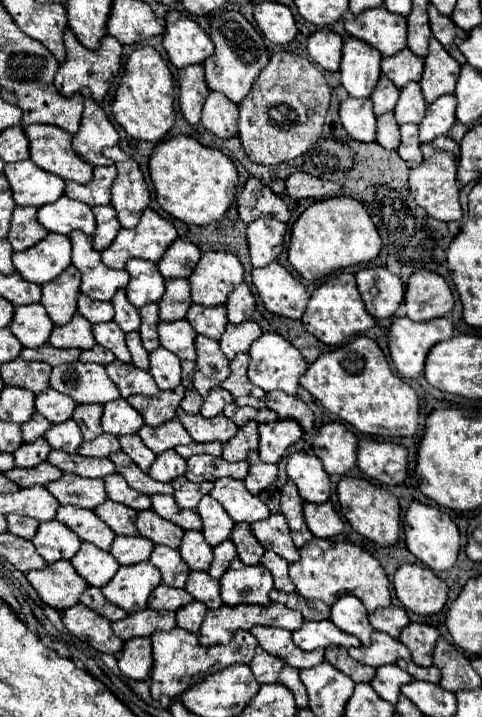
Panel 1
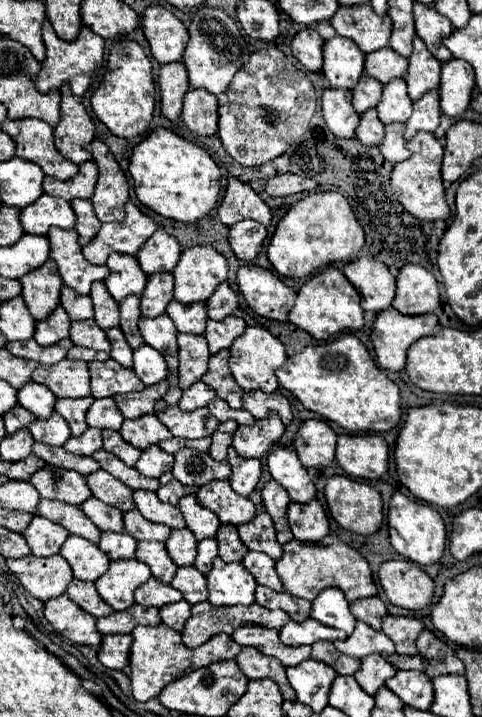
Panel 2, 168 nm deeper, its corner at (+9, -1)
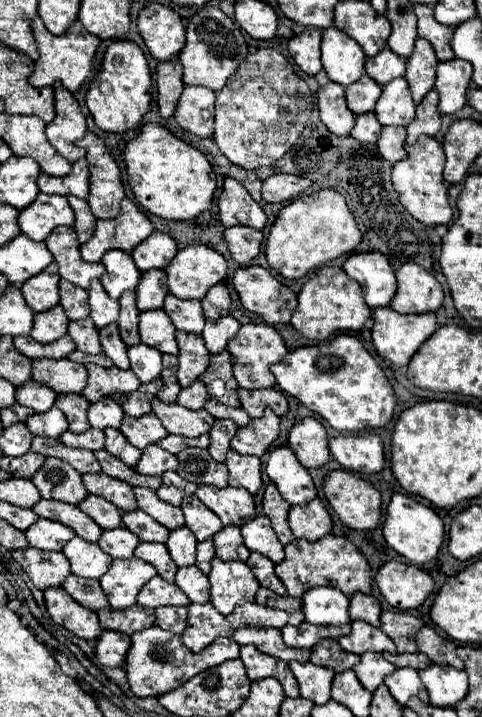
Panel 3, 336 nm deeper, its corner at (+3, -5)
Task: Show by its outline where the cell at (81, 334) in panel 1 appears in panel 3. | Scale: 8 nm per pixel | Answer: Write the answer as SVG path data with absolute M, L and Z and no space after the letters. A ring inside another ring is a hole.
M57 304L47 312L39 312L33 318L33 330L31 330L31 338L35 338L41 344L49 344L57 338L61 338L63 334L67 334L67 314L63 312L63 308Z

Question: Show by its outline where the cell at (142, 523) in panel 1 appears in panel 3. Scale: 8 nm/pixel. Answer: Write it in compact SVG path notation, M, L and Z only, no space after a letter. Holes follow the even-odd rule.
M143 510L123 512L121 514L121 520L123 520L123 526L129 528L133 534L137 534L139 540L143 540L143 542L167 542L169 530L165 526L159 526Z

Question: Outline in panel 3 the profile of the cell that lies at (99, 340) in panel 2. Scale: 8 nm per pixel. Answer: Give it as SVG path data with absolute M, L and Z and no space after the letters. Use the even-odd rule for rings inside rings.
M81 318L81 320L71 320L67 326L69 336L77 344L79 350L87 354L101 354L101 344L99 344L99 332L95 324L91 324L91 318Z

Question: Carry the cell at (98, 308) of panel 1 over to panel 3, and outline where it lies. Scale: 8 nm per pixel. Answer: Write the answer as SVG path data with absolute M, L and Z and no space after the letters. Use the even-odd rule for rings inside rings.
M67 280L59 282L59 296L61 296L61 306L65 308L65 314L69 320L79 320L87 318L87 292L79 286L73 286Z

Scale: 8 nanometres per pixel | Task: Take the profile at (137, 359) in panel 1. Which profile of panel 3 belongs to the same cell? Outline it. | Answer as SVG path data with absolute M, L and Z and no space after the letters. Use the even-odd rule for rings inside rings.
M111 322L103 328L99 328L99 338L101 338L101 346L103 352L113 360L113 364L117 368L129 368L129 360L127 360L127 346L123 344L119 330L117 330L117 322Z

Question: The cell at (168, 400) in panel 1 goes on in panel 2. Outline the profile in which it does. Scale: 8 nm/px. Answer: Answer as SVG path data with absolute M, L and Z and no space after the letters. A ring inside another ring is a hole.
M163 380L159 384L147 386L141 392L117 394L115 402L127 420L137 420L145 414L155 414L155 402L161 400L167 394L167 390L169 390L169 384L167 384L167 380Z

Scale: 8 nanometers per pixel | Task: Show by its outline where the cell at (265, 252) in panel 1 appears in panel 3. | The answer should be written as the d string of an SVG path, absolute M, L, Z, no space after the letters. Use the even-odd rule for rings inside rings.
M231 226L225 230L223 238L227 242L231 258L239 266L251 264L251 260L259 254L259 248L263 242L263 234L259 230L247 228L247 226Z

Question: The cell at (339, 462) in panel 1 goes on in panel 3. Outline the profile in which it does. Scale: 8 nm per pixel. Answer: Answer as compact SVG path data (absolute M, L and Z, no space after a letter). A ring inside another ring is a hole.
M303 418L289 428L289 448L305 468L319 468L329 462L329 438L317 418Z

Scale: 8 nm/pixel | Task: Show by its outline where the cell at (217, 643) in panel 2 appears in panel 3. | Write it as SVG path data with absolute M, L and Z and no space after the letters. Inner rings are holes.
M151 626L131 636L131 648L125 656L125 674L131 692L139 698L147 698L147 696L159 696L171 692L179 688L185 680L193 678L195 674L233 658L239 658L239 644L235 644L235 640L231 638L219 638L215 640L215 644L195 654L179 640L177 634L171 634L159 626Z

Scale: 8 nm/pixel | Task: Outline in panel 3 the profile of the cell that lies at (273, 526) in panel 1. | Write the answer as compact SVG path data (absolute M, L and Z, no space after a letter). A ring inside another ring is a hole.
M257 516L257 518L249 520L249 522L245 522L241 526L241 534L243 534L245 546L251 552L259 552L259 554L271 558L275 564L283 560L283 556L285 556L283 546L277 540L267 516Z

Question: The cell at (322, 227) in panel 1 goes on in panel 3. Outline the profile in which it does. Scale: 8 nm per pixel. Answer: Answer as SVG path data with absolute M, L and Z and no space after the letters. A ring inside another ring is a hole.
M327 188L303 194L279 210L265 242L265 258L283 278L301 278L317 266L351 254L359 242L361 232L343 196Z

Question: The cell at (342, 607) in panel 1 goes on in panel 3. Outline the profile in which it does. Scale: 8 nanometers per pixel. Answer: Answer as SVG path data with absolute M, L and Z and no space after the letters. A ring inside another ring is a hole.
M311 588L303 596L303 614L305 622L321 624L321 626L339 626L351 624L347 602L349 598L343 596L337 588Z

